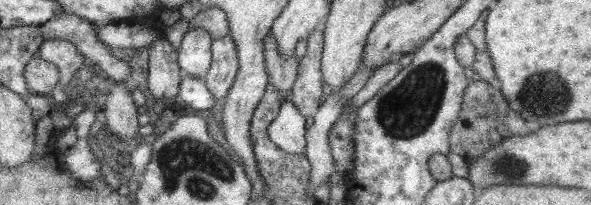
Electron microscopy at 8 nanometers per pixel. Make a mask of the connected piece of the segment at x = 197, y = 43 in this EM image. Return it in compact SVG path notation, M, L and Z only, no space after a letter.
M201 27L189 28L177 57L183 75L204 77L211 66L212 40L212 36Z

